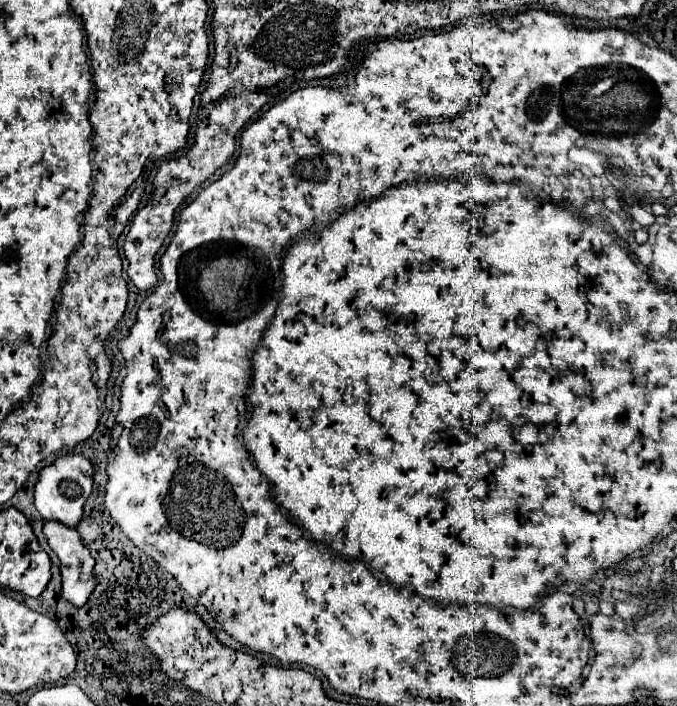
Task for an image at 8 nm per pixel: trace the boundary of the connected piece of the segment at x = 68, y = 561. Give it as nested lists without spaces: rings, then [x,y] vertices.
[[[46,521],[44,535],[48,545],[58,555],[62,567],[62,593],[64,597],[82,607],[94,591],[94,557],[84,547],[76,529],[62,525],[60,521]]]

